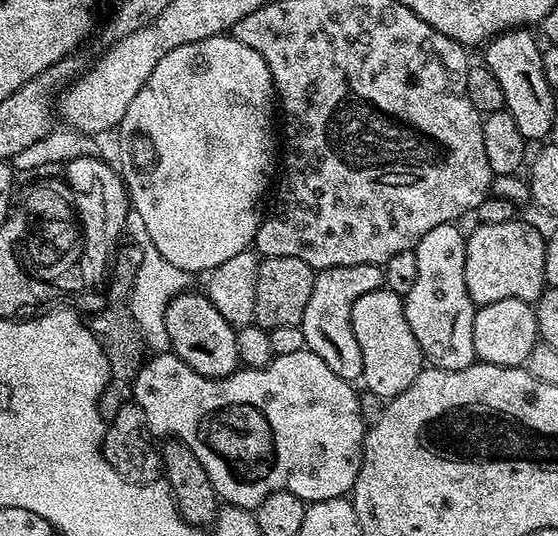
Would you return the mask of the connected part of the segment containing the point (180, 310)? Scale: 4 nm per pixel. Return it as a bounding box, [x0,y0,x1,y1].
[166,290,240,380]

